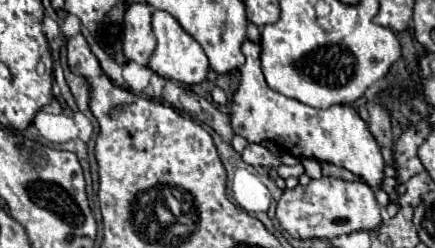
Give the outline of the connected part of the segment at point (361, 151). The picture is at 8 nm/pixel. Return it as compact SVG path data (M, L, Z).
M244 40L242 52L246 56L246 64L240 68L240 82L230 104L230 120L234 134L244 136L248 142L268 140L276 144L282 152L292 154L300 160L314 158L318 162L342 166L352 174L362 176L368 186L380 186L384 178L384 160L380 154L380 146L368 130L368 124L352 106L334 104L326 110L316 110L294 98L282 96L264 82L264 74L260 68L260 42Z

